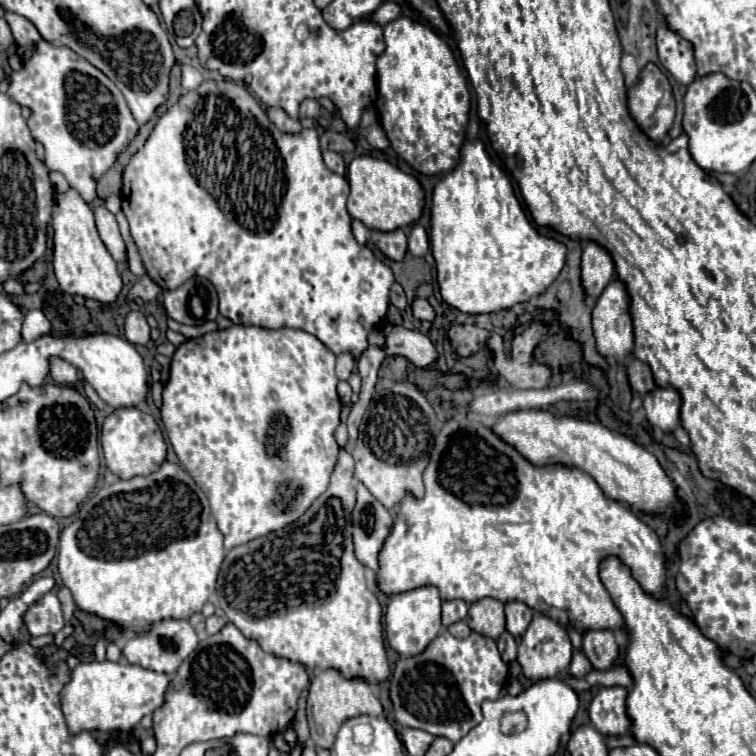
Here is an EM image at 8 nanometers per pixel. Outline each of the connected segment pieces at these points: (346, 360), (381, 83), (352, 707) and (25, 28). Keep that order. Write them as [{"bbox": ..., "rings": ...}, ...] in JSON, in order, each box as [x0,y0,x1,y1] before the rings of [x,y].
[{"bbox":[336,352,356,380],"rings":[[[342,352],[336,356],[336,374],[340,380],[348,380],[354,368],[356,368],[356,358],[350,352]]]},{"bbox":[376,16,470,176],"rings":[[[404,16],[384,26],[384,38],[386,50],[376,60],[376,110],[380,114],[380,122],[390,140],[390,146],[420,174],[434,176],[440,172],[450,172],[460,160],[460,148],[464,144],[470,112],[468,84],[458,70],[454,54],[434,30]]]},{"bbox":[306,670,382,748],"rings":[[[322,670],[314,676],[310,690],[308,690],[308,702],[306,702],[306,718],[310,726],[310,738],[318,748],[332,748],[338,728],[344,720],[352,716],[380,716],[382,704],[372,694],[372,688],[364,680],[346,680],[338,670]]]},{"bbox":[4,12,42,46],"rings":[[[6,12],[4,18],[6,18],[18,46],[34,46],[42,38],[40,32],[36,30],[36,26],[30,20],[26,20],[24,16],[14,14],[14,12]]]}]

